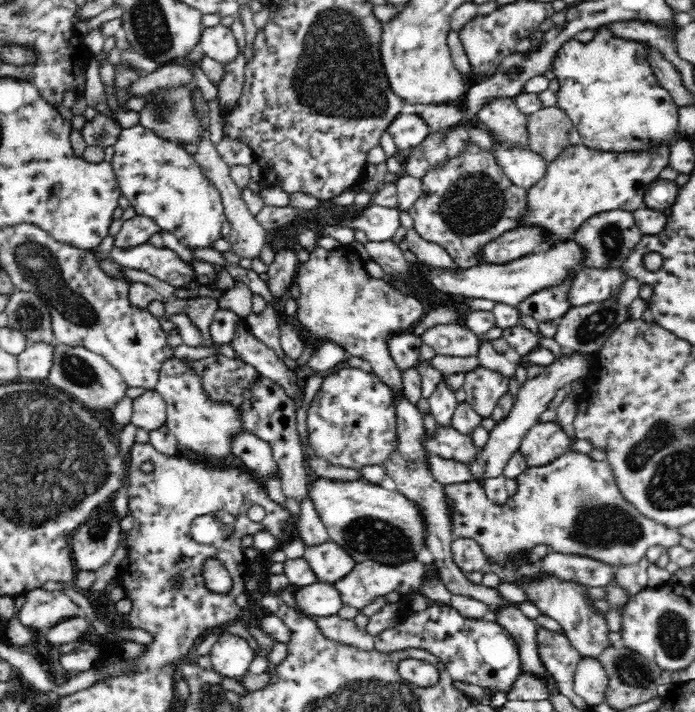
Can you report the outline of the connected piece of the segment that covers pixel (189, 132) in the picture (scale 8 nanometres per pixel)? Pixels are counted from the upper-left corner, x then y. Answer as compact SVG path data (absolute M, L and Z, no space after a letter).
M193 81L180 87L157 89L154 91L154 96L148 98L146 106L140 110L138 125L149 128L152 133L156 133L160 138L176 142L180 146L200 142L205 132L208 131L208 127L204 127L204 121L198 117L198 112L196 112L195 94L198 91Z

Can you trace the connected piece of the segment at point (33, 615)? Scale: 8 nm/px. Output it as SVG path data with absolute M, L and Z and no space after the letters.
M38 588L28 592L18 603L17 617L28 628L51 629L69 618L80 617L78 604L66 594Z

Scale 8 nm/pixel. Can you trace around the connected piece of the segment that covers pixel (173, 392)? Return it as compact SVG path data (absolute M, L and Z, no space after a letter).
M172 356L162 362L155 390L165 400L165 426L176 437L179 448L190 449L206 458L230 457L230 436L242 433L238 411L232 405L220 405L206 397L200 377L184 365L184 359Z

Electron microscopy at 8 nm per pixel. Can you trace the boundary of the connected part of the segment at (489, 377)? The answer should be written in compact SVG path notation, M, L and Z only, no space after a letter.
M482 365L464 373L465 380L462 388L467 394L466 402L482 418L488 418L500 398L509 392L508 378L496 371L484 368Z

